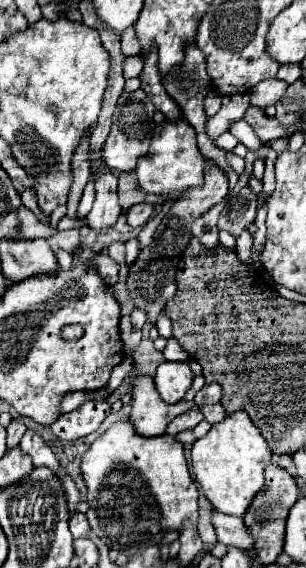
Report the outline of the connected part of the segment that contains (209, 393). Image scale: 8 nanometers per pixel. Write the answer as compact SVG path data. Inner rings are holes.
M205 384L193 398L193 402L197 406L205 406L205 404L217 404L221 398L221 386L217 384Z

